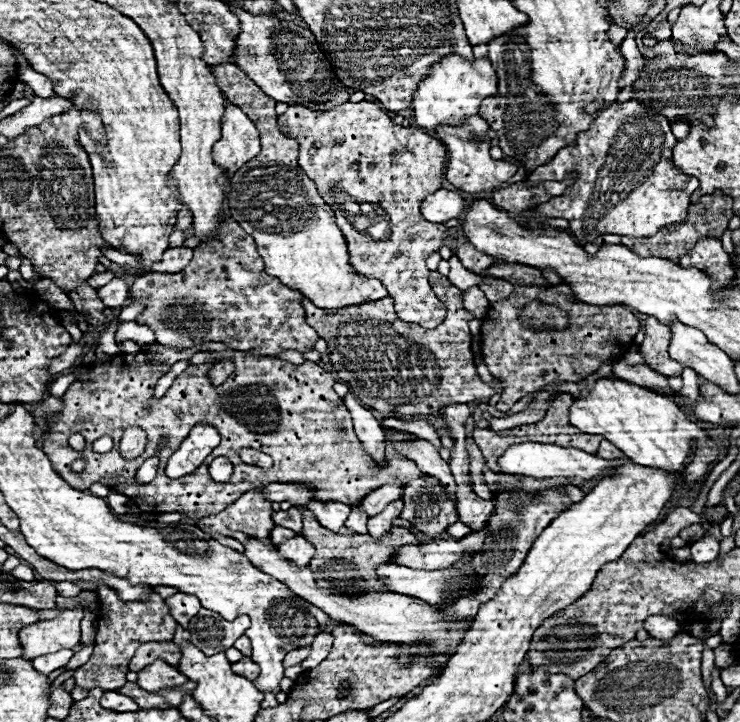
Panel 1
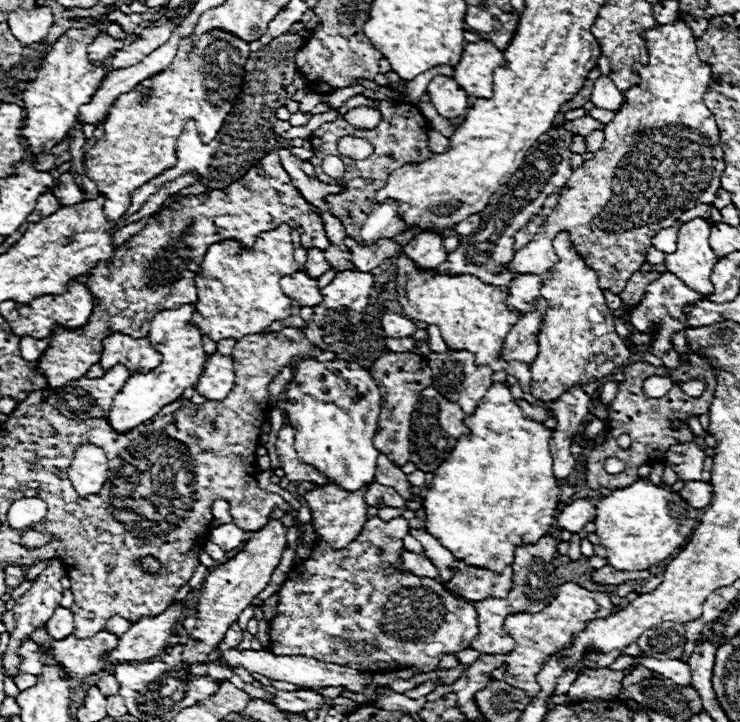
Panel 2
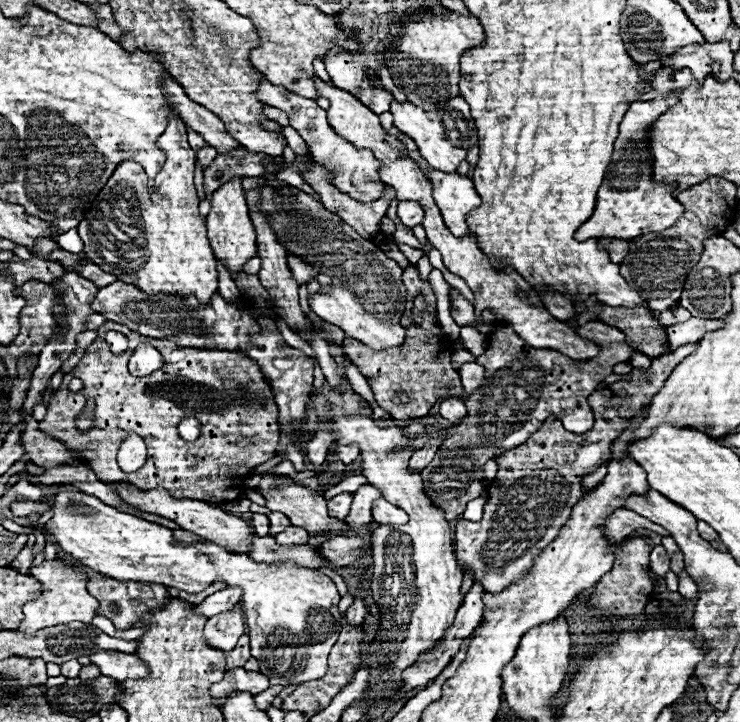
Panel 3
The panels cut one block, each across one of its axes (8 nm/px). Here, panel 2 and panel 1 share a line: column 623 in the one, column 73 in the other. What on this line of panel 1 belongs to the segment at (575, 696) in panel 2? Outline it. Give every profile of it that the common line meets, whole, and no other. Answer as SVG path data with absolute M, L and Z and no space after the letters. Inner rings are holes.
M108 586L96 588L100 598L100 616L98 616L98 632L96 644L90 660L74 670L72 678L76 680L78 688L102 688L102 690L118 690L126 684L126 674L130 672L128 664L134 652L146 642L170 642L176 630L174 618L168 614L168 606L164 606L164 598L152 592L150 600L146 602L120 602L116 592Z

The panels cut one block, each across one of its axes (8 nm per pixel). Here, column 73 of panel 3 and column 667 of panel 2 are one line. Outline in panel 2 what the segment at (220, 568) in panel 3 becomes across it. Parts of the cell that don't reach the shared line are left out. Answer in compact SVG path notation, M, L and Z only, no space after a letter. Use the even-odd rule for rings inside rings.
M646 478L632 486L612 490L596 502L596 534L608 550L608 562L616 570L646 570L676 552L698 524L698 510L688 506L680 494L666 492Z

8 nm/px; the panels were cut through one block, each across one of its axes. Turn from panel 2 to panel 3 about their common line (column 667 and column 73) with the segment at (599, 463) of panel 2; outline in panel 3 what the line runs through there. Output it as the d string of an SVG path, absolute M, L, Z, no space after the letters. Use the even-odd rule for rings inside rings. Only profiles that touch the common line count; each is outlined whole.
M106 322L98 330L100 336L88 346L84 358L64 374L60 388L50 394L48 412L44 420L38 422L38 428L46 436L66 444L70 450L76 450L104 484L124 482L140 490L166 488L174 498L202 500L210 504L242 498L242 490L236 488L246 488L250 478L248 472L274 458L274 448L280 438L278 406L260 366L238 350L192 350L176 346L174 342L156 342L156 338L144 338L116 322ZM108 330L122 332L130 340L124 354L114 356L110 352L104 340ZM138 344L152 344L158 348L166 358L166 366L144 378L132 376L128 372L128 358ZM72 378L84 382L80 394L68 392ZM88 398L94 398L96 402L94 426L88 432L80 432L76 420L84 412ZM188 416L198 418L202 424L196 442L184 442L178 436L176 426ZM130 432L144 440L148 458L140 470L124 474L116 464L116 452ZM244 436L256 438L256 446L240 450L236 438Z

